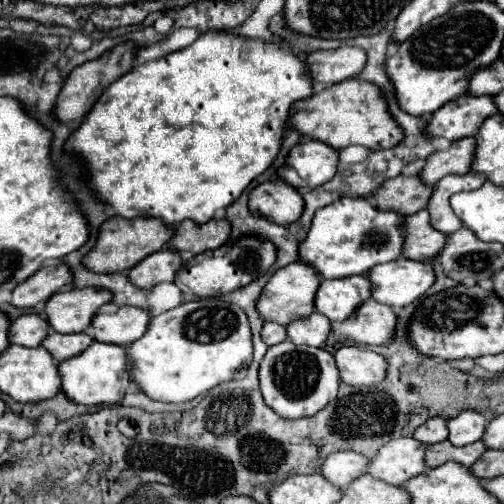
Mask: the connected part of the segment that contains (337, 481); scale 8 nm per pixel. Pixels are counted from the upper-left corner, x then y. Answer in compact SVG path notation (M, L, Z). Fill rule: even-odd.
M335 452L321 466L321 474L331 484L335 484L339 488L347 488L347 484L351 484L351 480L355 480L363 474L363 468L367 468L369 462L371 460L367 456L359 456L357 452Z

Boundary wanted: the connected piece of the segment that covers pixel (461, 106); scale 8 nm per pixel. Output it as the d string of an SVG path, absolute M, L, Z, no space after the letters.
M459 96L459 100L447 102L439 112L433 112L427 122L427 136L443 136L447 140L459 140L473 136L481 126L481 120L497 112L489 96Z

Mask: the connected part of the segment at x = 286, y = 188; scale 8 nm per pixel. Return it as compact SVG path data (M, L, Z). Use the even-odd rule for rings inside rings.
M271 180L251 190L249 208L253 216L263 216L265 220L287 226L299 220L303 212L303 198L287 182Z

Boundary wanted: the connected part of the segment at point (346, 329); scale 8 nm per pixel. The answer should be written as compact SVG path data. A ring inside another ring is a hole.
M371 298L365 300L345 322L331 324L331 336L341 336L341 340L349 340L361 346L385 344L393 338L395 324L395 312Z

